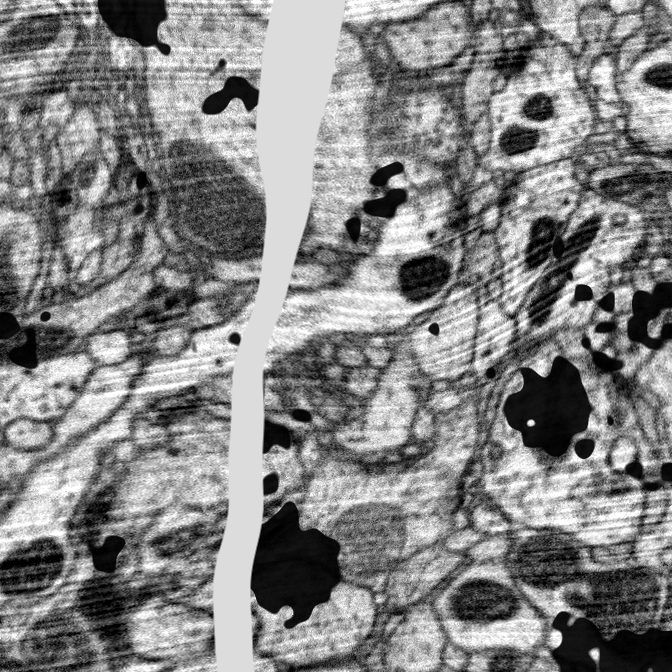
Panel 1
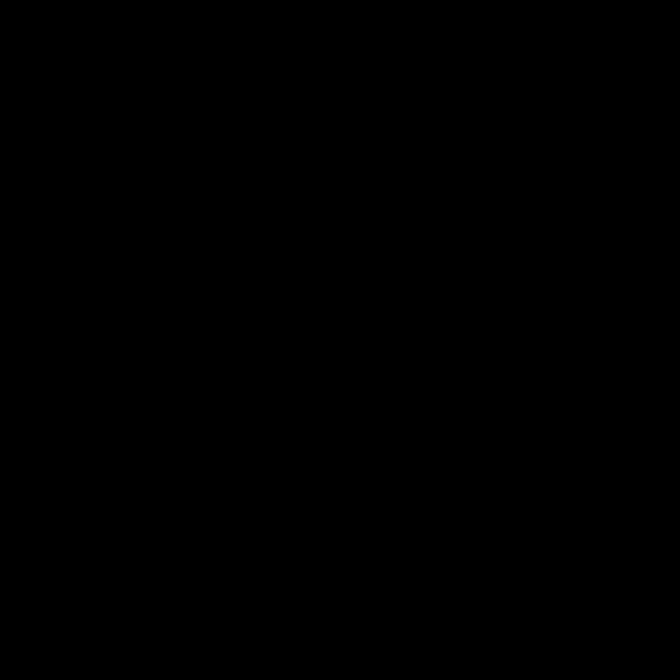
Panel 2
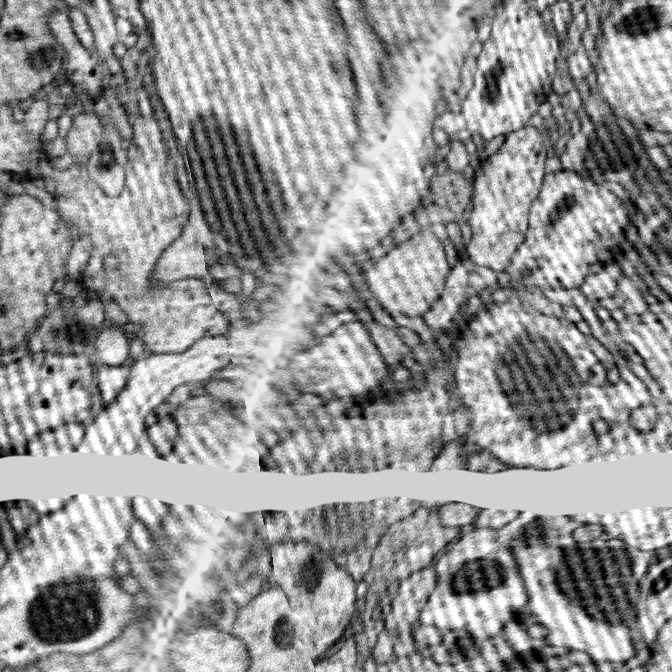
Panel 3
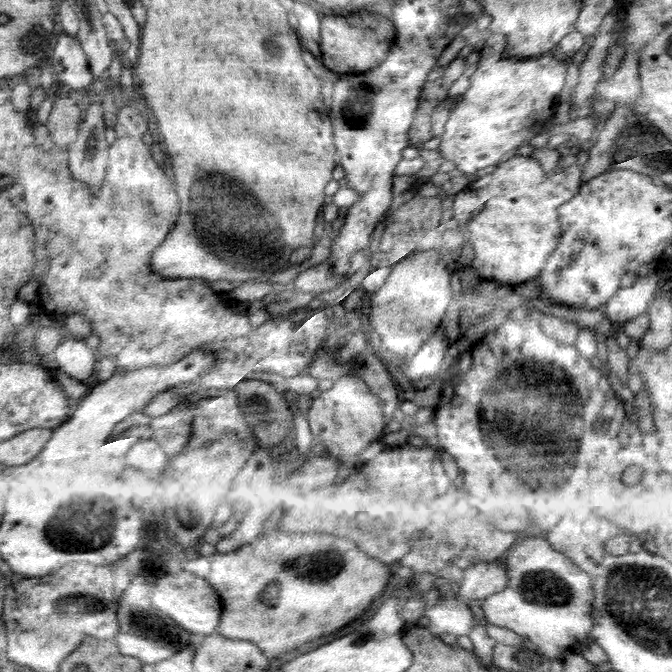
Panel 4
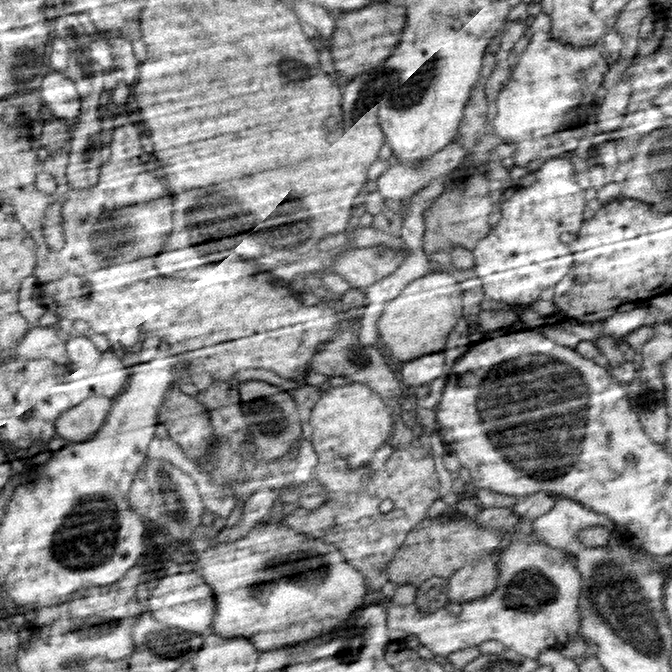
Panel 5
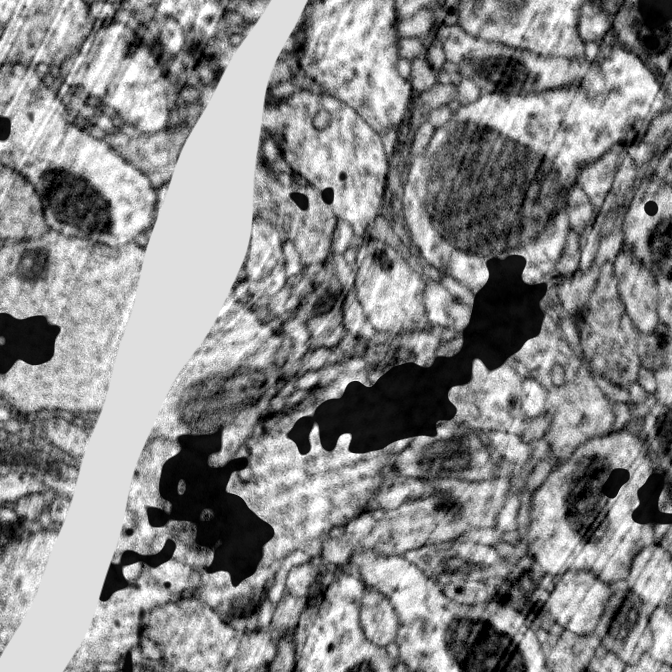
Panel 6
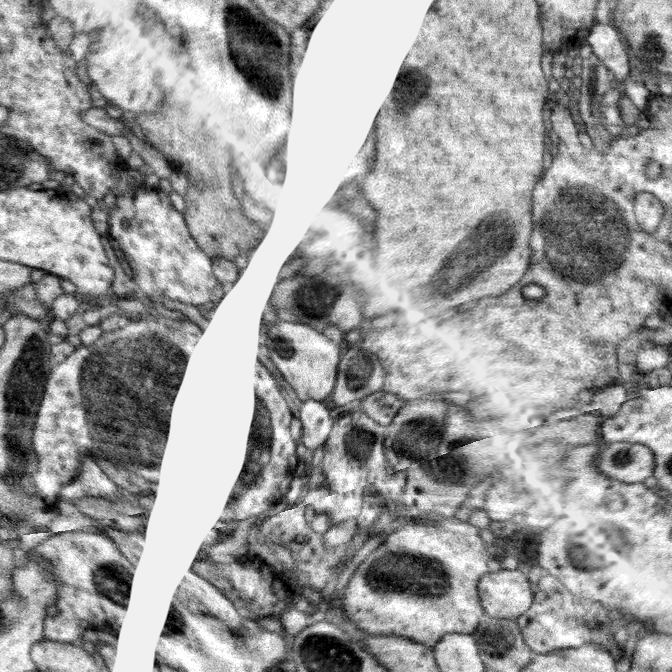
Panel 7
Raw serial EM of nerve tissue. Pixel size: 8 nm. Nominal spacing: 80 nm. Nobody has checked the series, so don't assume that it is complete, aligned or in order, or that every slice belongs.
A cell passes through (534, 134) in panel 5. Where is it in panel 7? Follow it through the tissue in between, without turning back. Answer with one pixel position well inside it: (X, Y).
(122, 55)

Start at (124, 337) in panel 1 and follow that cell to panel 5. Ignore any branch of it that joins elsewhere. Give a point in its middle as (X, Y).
(80, 352)

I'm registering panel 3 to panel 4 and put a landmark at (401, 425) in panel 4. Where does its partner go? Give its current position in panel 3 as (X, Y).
(409, 374)

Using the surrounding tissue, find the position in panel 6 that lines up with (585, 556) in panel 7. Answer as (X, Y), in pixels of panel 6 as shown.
(508, 657)

